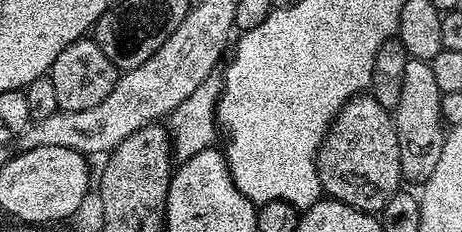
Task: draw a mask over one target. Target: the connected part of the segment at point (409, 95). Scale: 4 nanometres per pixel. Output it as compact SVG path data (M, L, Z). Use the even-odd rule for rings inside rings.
M407 59L400 86L400 102L392 109L394 129L400 148L400 170L407 185L421 186L436 170L444 139L444 121L440 114L442 92L436 86L429 63ZM410 183L410 184L409 184Z

